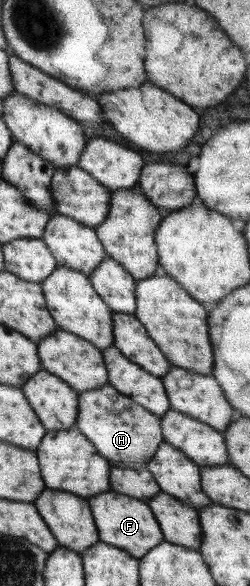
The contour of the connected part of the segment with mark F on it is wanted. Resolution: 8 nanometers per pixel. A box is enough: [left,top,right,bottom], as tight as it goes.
[87,490,164,559]

